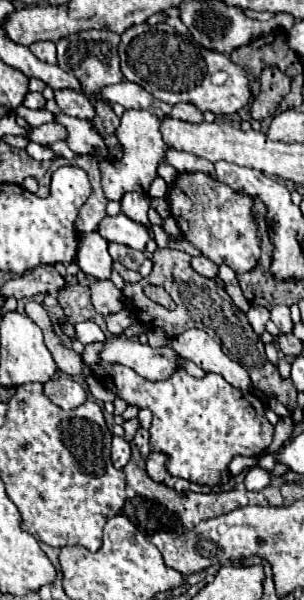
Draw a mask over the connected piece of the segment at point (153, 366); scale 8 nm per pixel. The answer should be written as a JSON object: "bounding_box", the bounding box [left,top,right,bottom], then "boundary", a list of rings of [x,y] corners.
{"bounding_box":[101,337,179,381],"boundary":[[[113,337],[105,341],[101,359],[107,363],[127,365],[149,381],[169,379],[179,369],[175,367],[175,351],[169,345],[153,349],[149,345],[129,341],[125,337]]]}

